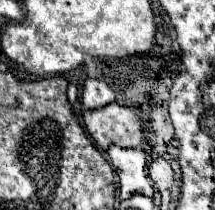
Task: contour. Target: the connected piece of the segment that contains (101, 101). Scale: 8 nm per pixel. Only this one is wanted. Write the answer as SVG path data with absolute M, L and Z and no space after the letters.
M88 78L84 82L84 88L82 88L82 104L86 108L98 108L98 106L106 106L114 102L114 90L104 82L104 80L94 80L94 78Z

